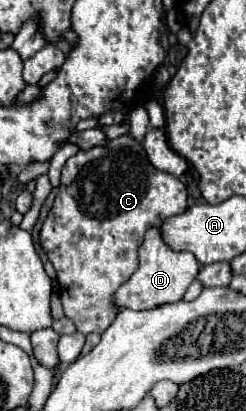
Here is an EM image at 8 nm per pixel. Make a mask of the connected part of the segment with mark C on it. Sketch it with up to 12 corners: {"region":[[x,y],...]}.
{"region":[[130,135],[78,151],[40,231],[64,315],[116,319],[188,193]]}

